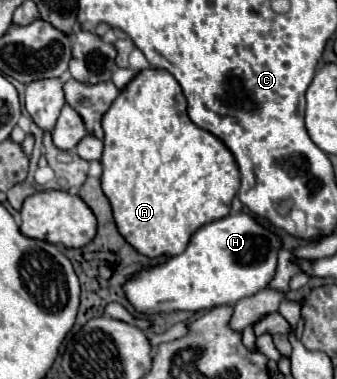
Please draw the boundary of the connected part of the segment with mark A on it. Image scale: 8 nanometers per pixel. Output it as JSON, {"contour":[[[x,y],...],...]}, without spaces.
{"contour":[[[141,70],[103,116],[103,130],[105,152],[101,158],[101,190],[113,208],[119,234],[139,254],[147,258],[177,256],[187,248],[195,230],[231,212],[231,200],[239,190],[239,168],[235,158],[219,138],[197,128],[189,120],[181,86],[169,72]]]}

